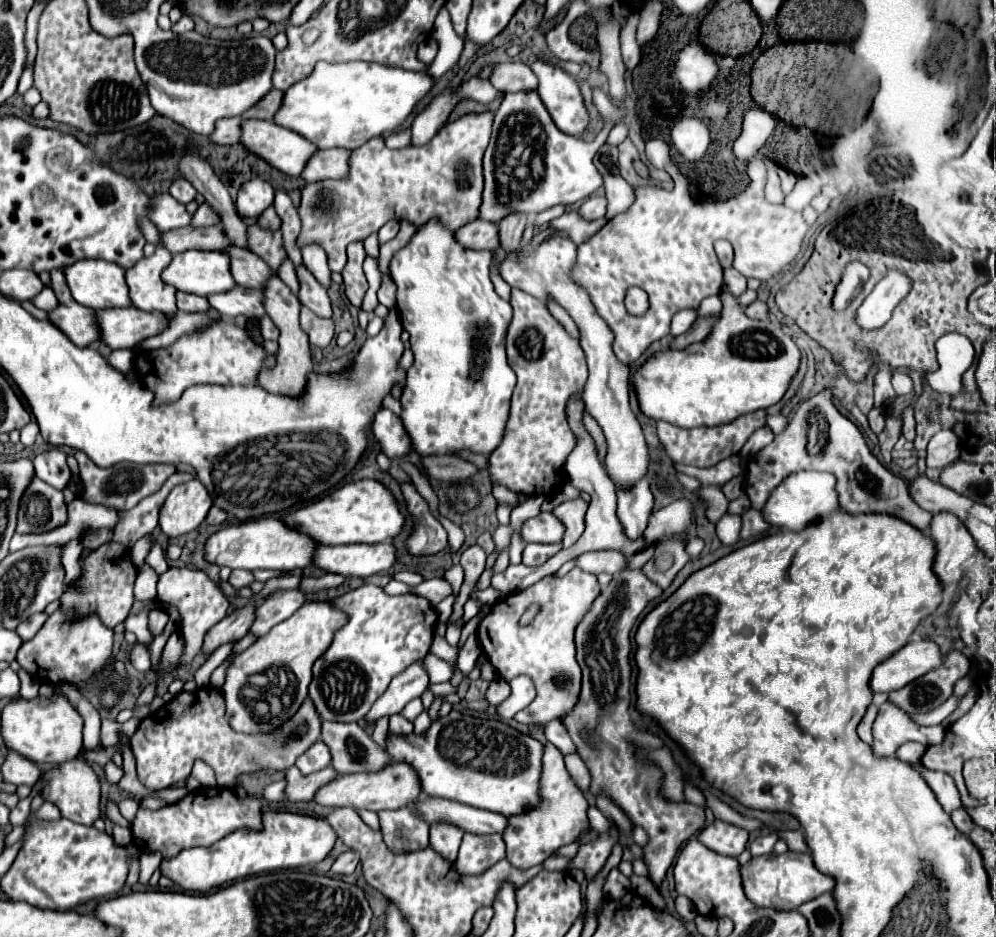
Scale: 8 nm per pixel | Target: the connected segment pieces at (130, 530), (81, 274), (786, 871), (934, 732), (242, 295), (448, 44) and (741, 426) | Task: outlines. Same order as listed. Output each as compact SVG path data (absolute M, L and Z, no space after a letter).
M174 473L158 493L142 499L134 509L126 511L126 513L118 513L120 521L118 525L114 527L114 537L112 541L132 549L134 541L138 541L138 537L144 537L148 533L154 531L156 523L158 523L158 513L160 513L160 507L164 503L164 499L168 497L168 493L180 485L180 483L186 483L194 479L194 475L190 473Z
M84 259L78 261L76 265L66 267L66 281L68 287L72 291L72 297L90 309L112 309L112 307L130 307L130 293L128 293L128 285L126 285L126 269L122 269L116 263L110 261L102 261L102 259Z
M786 851L782 855L770 853L770 855L762 855L762 857L752 857L750 863L742 867L742 883L744 883L746 895L758 907L790 911L790 909L798 909L798 905L802 905L806 901L820 897L822 893L830 893L836 885L836 879L820 873L814 867L812 857L808 853Z
M886 701L880 705L878 717L874 721L872 749L876 755L886 757L886 755L894 755L902 743L918 741L924 745L936 745L942 743L944 735L946 729L942 725L932 725L932 727L918 725L906 711Z
M232 289L230 293L216 293L214 297L208 297L210 307L216 309L222 317L234 319L238 315L244 315L246 319L262 319L266 315L264 309L264 295L258 289Z
M442 9L436 17L432 37L438 39L440 51L438 51L436 59L432 61L428 73L434 75L436 79L440 79L446 71L458 71L458 61L460 61L460 55L462 55L462 49L464 49L464 41L452 29L450 13L446 9Z
M752 411L746 413L744 417L738 417L730 423L724 425L716 425L716 427L694 427L694 429L682 429L682 427L674 427L666 421L658 421L658 437L664 445L666 455L674 461L674 463L682 463L682 465L694 465L694 467L712 467L718 461L738 453L744 443L748 441L748 437L758 429L766 425L766 411Z

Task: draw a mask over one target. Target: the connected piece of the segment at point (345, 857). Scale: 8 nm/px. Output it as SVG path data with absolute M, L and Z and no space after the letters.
M344 851L334 861L330 873L332 875L350 875L350 873L354 873L354 869L356 869L358 863L360 863L360 859L358 859L358 855L354 851Z

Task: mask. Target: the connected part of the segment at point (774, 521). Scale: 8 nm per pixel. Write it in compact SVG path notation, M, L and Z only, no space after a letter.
M802 471L790 475L774 493L770 495L770 501L764 505L762 515L766 521L774 527L786 527L790 531L802 531L816 519L822 519L824 515L838 511L838 491L836 491L836 477L832 473L818 473L818 471Z

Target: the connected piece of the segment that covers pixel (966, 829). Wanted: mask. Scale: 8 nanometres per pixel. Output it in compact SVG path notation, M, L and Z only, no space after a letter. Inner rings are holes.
M956 809L956 811L952 811L950 813L950 817L952 817L952 821L954 821L954 825L956 825L956 829L958 831L962 831L962 833L966 833L966 835L972 835L972 829L978 829L976 827L976 823L972 821L972 817L968 815L968 811L966 809Z

